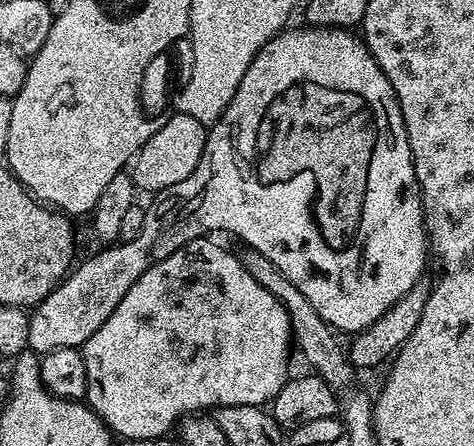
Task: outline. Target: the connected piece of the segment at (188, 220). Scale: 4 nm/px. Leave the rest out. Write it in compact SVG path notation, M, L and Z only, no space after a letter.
M326 27L291 28L284 28L283 32L257 51L253 63L249 63L249 71L245 71L245 79L241 79L237 87L237 95L233 95L229 107L225 107L223 114L208 128L204 151L193 173L184 182L158 194L159 202L149 209L149 229L150 232L151 229L155 232L159 241L119 241L108 244L100 253L85 258L83 262L80 260L59 282L59 286L30 310L31 322L27 340L27 349L30 352L42 355L57 347L81 347L93 335L93 331L97 331L97 327L101 327L101 323L105 323L105 319L113 315L113 307L117 307L117 303L125 299L125 291L129 291L129 287L133 287L133 283L137 283L137 279L141 279L141 275L145 275L149 267L153 267L156 261L173 255L173 251L177 251L182 245L215 235L218 229L240 237L244 246L261 251L261 255L265 255L265 259L269 259L273 267L280 269L285 279L289 279L289 283L293 283L293 287L297 287L297 291L301 291L301 295L305 295L305 299L313 303L317 315L321 315L321 319L325 319L325 323L340 334L354 335L368 329L370 325L377 323L377 319L381 319L381 315L385 315L385 311L389 311L389 307L393 307L393 303L397 303L421 280L424 276L423 268L427 265L427 249L429 253L429 238L427 230L423 228L423 199L419 196L419 180L415 177L411 148L403 126L397 95L385 71L381 71L381 67L367 50L362 36L355 34L354 37L354 32Z

